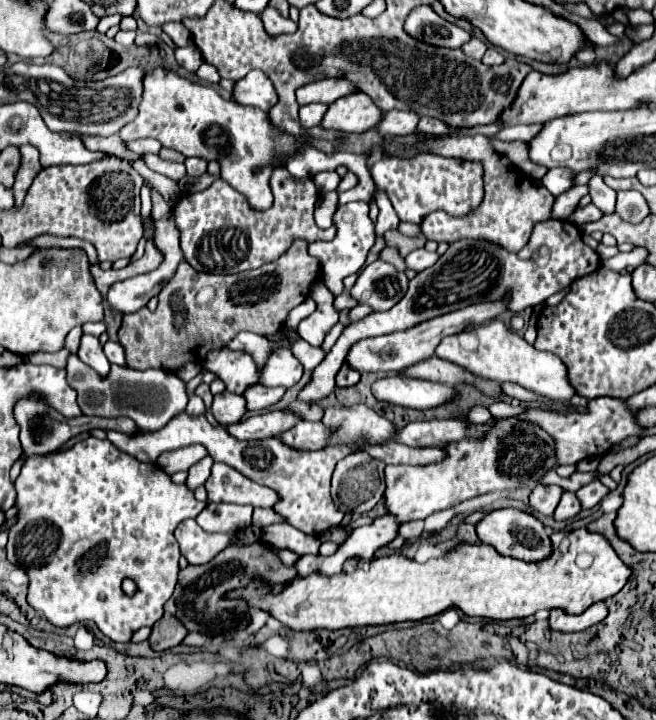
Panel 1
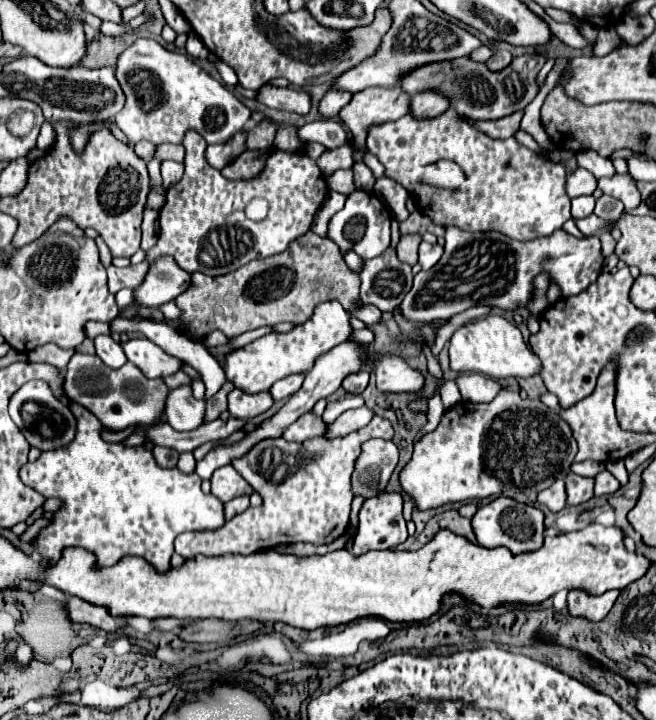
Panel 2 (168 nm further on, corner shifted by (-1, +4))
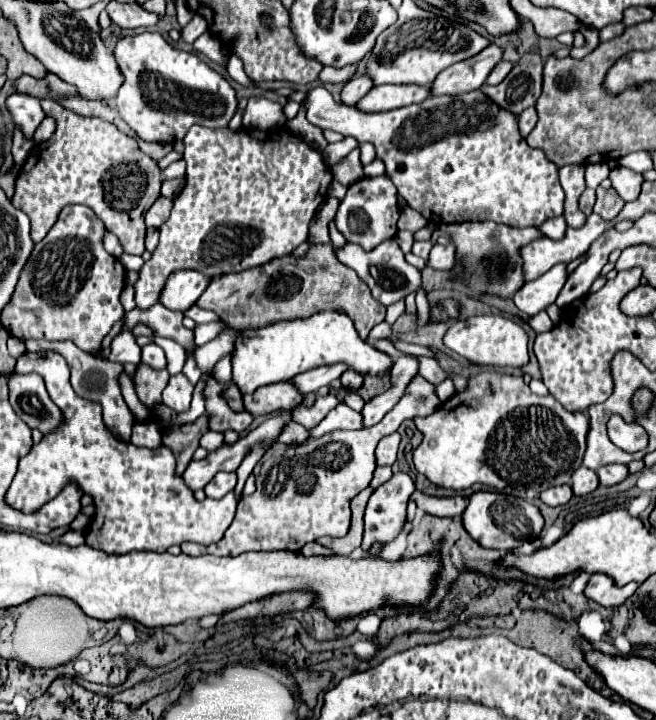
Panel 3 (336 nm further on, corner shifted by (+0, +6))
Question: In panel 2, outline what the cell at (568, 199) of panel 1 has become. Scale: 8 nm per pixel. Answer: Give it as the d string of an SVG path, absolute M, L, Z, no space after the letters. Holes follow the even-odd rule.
M616 174L612 178L600 178L598 190L602 190L602 194L610 194L610 196L618 198L624 204L626 212L632 212L640 204L640 194L638 194L630 174Z

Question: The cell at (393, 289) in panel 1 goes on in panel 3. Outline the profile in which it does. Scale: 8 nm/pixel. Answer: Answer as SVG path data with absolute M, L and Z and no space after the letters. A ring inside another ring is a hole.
M395 238L385 240L383 244L379 244L377 248L369 250L369 252L365 252L359 244L347 242L343 248L335 248L335 256L345 266L353 268L357 272L357 276L371 288L373 298L379 300L385 306L395 304L403 296L407 296L407 294L411 294L411 292L421 288L421 272L405 262L405 256L403 256L403 252L401 252L401 248L399 248Z

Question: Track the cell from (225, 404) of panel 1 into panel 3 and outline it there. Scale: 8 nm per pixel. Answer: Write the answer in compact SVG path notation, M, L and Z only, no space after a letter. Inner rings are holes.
M279 382L257 388L253 394L243 396L245 410L253 416L273 414L279 410L291 410L303 402L303 394L295 388L293 382Z

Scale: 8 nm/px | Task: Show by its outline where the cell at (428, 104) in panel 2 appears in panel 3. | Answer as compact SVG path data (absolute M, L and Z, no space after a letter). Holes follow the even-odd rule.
M489 44L483 52L479 52L479 56L473 56L471 60L465 60L461 64L443 70L437 76L435 84L431 86L433 96L441 94L453 96L481 88L489 72L501 62L501 58L503 58L503 48L497 44Z

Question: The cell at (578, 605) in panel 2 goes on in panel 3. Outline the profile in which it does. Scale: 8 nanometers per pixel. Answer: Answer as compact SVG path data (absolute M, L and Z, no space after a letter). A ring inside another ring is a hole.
M593 574L589 584L587 584L587 588L585 588L585 596L591 598L593 602L601 604L601 606L617 608L627 598L631 598L637 588L639 588L637 582L631 582L627 586L617 586L611 576L607 576L607 574Z

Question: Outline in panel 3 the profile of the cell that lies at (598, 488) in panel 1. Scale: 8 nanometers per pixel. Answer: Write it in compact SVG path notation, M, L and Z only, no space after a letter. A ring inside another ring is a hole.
M607 464L607 466L603 466L603 468L597 470L601 486L619 484L619 482L623 482L627 478L627 474L629 474L627 464Z

